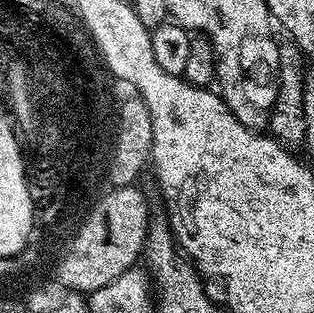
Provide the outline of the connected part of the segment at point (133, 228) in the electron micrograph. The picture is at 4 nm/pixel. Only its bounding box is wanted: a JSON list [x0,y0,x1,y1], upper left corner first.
[63,185,148,296]

